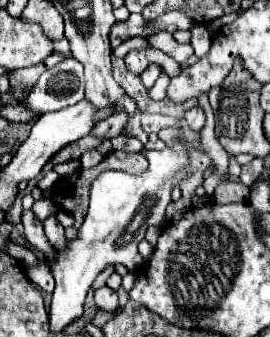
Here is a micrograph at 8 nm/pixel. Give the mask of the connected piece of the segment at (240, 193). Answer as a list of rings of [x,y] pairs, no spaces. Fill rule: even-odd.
[[[223,180],[217,190],[215,190],[215,200],[221,204],[227,202],[241,202],[241,200],[249,200],[249,188],[241,182],[227,182]]]

